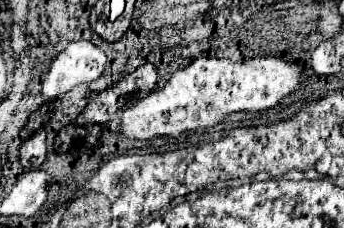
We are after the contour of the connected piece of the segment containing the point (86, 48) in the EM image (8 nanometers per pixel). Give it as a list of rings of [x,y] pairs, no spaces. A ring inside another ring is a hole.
[[[74,41],[52,61],[42,83],[44,99],[56,99],[80,83],[96,81],[106,67],[106,55],[92,41]]]

